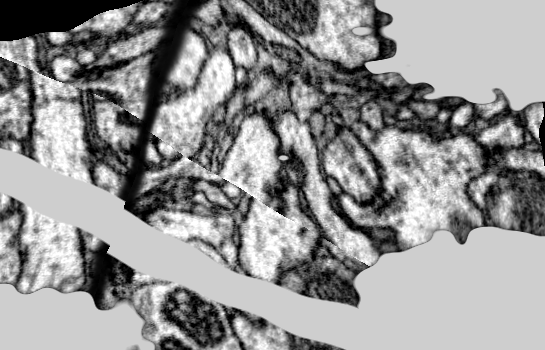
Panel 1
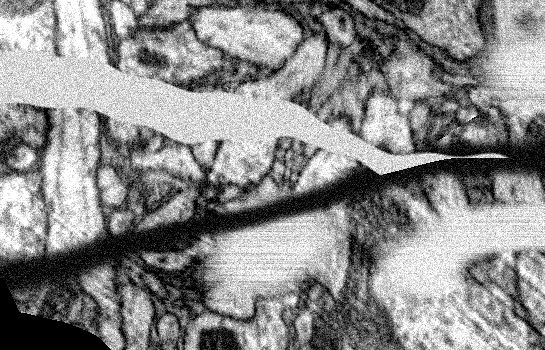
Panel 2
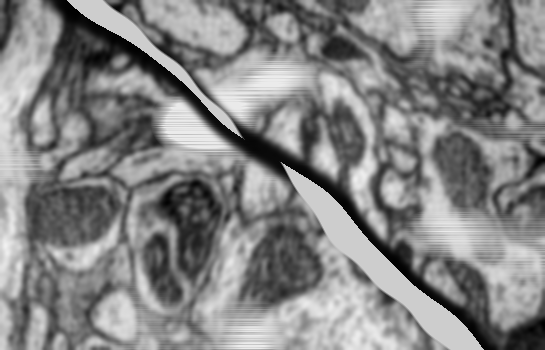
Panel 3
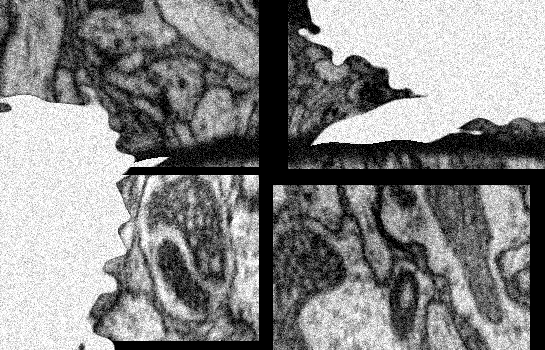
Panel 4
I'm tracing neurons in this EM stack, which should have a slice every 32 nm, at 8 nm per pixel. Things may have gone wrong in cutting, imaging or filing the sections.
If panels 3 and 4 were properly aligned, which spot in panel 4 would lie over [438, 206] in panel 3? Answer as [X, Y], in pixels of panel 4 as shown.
[440, 253]

